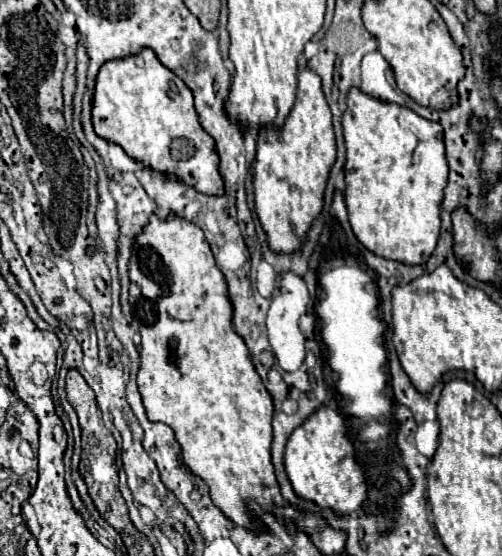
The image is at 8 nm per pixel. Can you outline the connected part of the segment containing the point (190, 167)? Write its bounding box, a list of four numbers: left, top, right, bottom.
[92,48,224,196]

